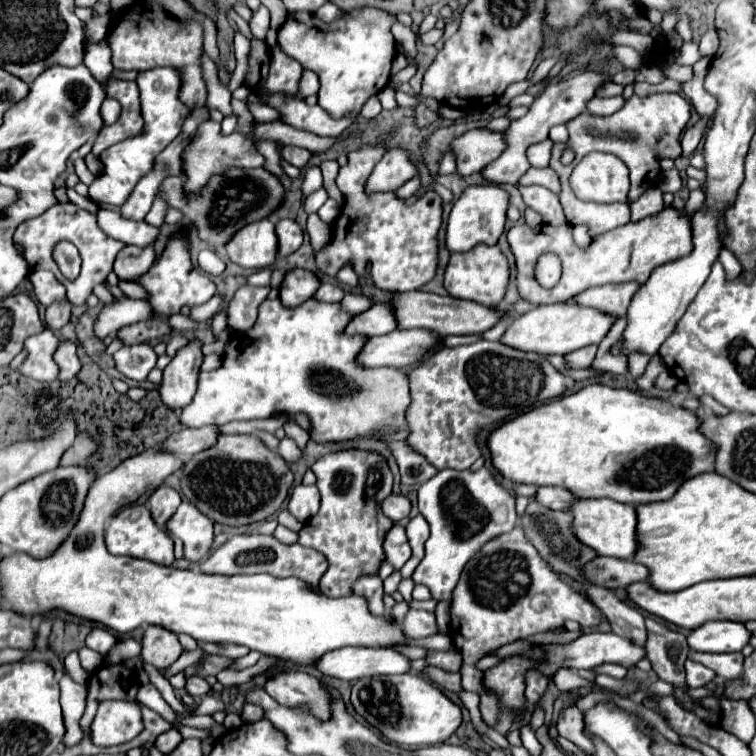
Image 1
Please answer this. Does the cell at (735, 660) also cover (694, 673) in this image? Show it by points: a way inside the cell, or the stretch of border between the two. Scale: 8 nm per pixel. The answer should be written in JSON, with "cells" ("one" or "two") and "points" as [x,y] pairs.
{"cells":"two","points":[[688,659],[694,660],[695,662],[700,662],[703,666],[710,668],[711,670],[713,670],[716,676]]}

